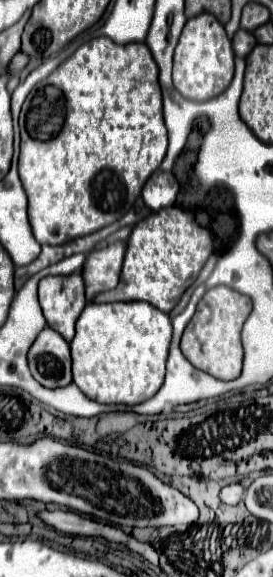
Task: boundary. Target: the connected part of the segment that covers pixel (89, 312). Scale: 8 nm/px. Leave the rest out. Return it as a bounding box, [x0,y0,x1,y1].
[71,303,171,405]

